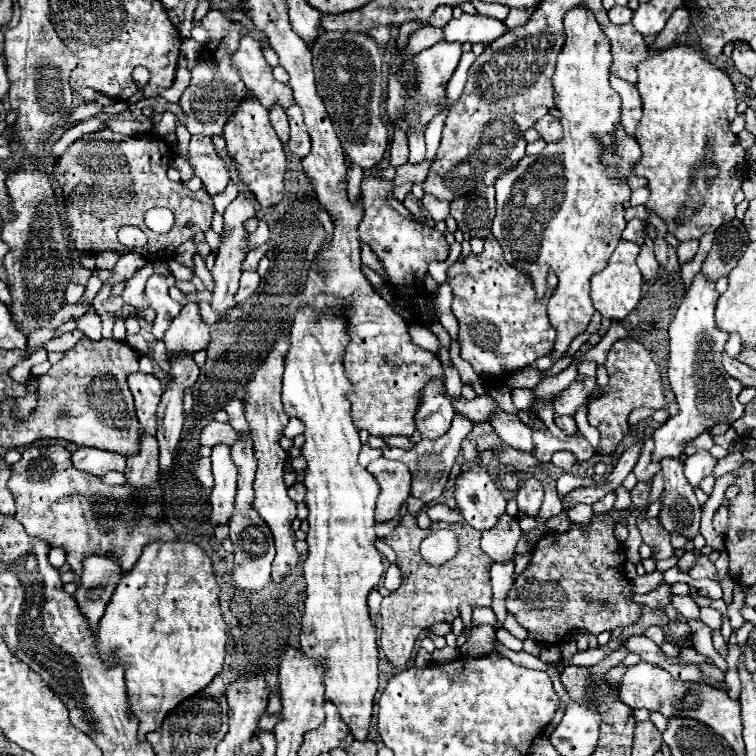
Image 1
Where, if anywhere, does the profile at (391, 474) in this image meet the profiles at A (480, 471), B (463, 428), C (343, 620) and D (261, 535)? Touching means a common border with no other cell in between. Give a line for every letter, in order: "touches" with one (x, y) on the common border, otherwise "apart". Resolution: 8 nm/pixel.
A: apart
B: touches (406, 467)
C: touches (378, 494)
D: apart

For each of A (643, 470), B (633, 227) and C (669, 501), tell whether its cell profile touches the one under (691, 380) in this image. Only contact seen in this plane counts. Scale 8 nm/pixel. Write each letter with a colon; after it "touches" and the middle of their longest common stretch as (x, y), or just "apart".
A: touches (653, 448)
B: apart
C: touches (671, 457)

